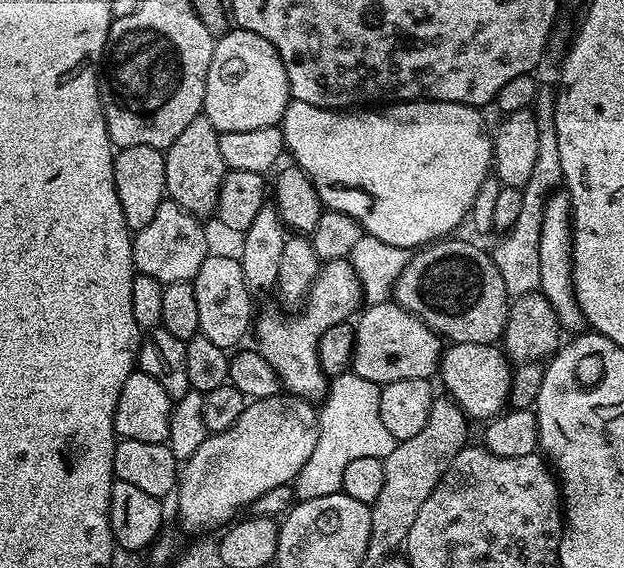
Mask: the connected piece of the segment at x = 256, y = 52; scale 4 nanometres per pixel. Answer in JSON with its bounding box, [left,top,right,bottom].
[202,27,291,133]

